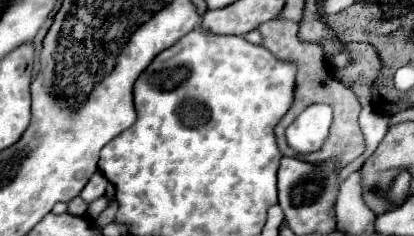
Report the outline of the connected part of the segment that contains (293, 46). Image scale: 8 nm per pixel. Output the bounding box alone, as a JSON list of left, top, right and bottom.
[258,18,366,168]

